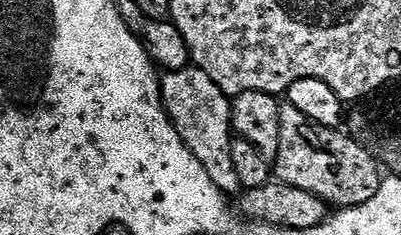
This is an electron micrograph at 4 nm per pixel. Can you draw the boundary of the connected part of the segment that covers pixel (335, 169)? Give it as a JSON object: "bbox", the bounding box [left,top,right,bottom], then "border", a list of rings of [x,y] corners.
{"bbox":[275,102,383,209],"border":[[[289,102],[281,103],[279,153],[275,160],[275,175],[280,182],[307,189],[307,193],[315,193],[315,197],[337,209],[363,205],[363,201],[375,197],[383,178],[374,152],[365,147],[344,130],[319,125],[303,117]]]}

